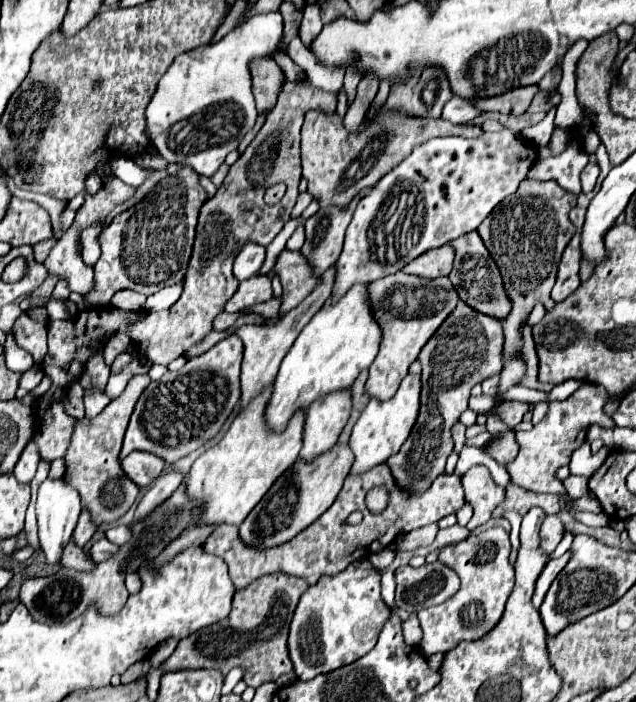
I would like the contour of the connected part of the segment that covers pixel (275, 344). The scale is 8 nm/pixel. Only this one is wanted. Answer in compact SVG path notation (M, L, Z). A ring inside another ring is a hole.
M335 268L325 270L321 284L297 308L293 308L291 312L287 312L283 316L283 320L279 324L275 324L273 328L271 326L241 326L239 330L235 331L235 334L245 344L245 356L243 356L243 366L241 366L241 406L239 406L239 412L247 406L247 402L251 402L257 394L261 394L261 390L265 390L275 380L277 370L279 370L279 364L285 358L285 354L289 352L289 348L293 346L297 334L303 330L303 326L311 320L311 316L329 298L331 288L333 288L333 280L335 280Z

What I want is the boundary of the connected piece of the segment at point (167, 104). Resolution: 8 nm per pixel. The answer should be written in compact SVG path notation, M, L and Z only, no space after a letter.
M269 12L261 16L253 16L229 34L225 34L215 44L205 44L195 50L189 50L175 58L175 62L169 66L169 70L159 80L157 92L153 94L149 106L147 106L147 134L151 142L155 144L157 152L167 162L177 162L183 166L191 166L199 174L211 176L217 172L219 166L225 162L225 156L233 150L237 150L239 142L245 138L245 134L255 126L257 114L255 114L255 100L251 92L251 70L249 64L255 58L273 58L275 54L287 54L281 48L283 42L283 18L281 12Z

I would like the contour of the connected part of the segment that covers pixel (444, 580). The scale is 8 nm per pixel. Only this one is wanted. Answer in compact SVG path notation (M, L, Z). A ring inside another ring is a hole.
M439 560L433 564L423 564L421 568L413 566L397 568L395 580L397 580L395 604L407 610L409 614L441 604L459 590L459 576L451 568L445 568Z

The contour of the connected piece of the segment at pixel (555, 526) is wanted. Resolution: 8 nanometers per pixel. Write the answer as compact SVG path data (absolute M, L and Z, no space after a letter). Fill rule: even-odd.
M547 516L541 524L541 532L539 532L539 538L541 538L541 550L545 550L547 556L553 554L553 550L557 548L557 544L561 542L563 538L563 524L557 516Z

